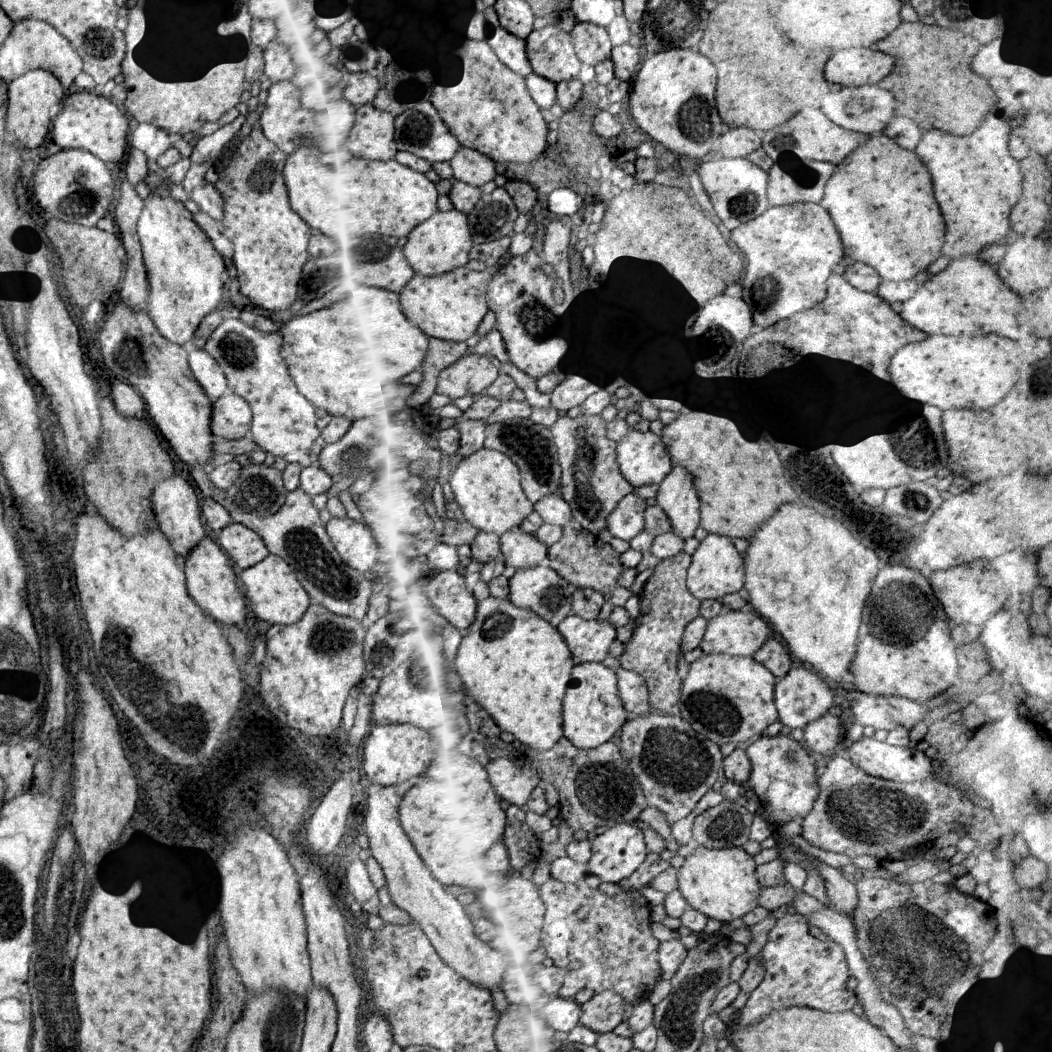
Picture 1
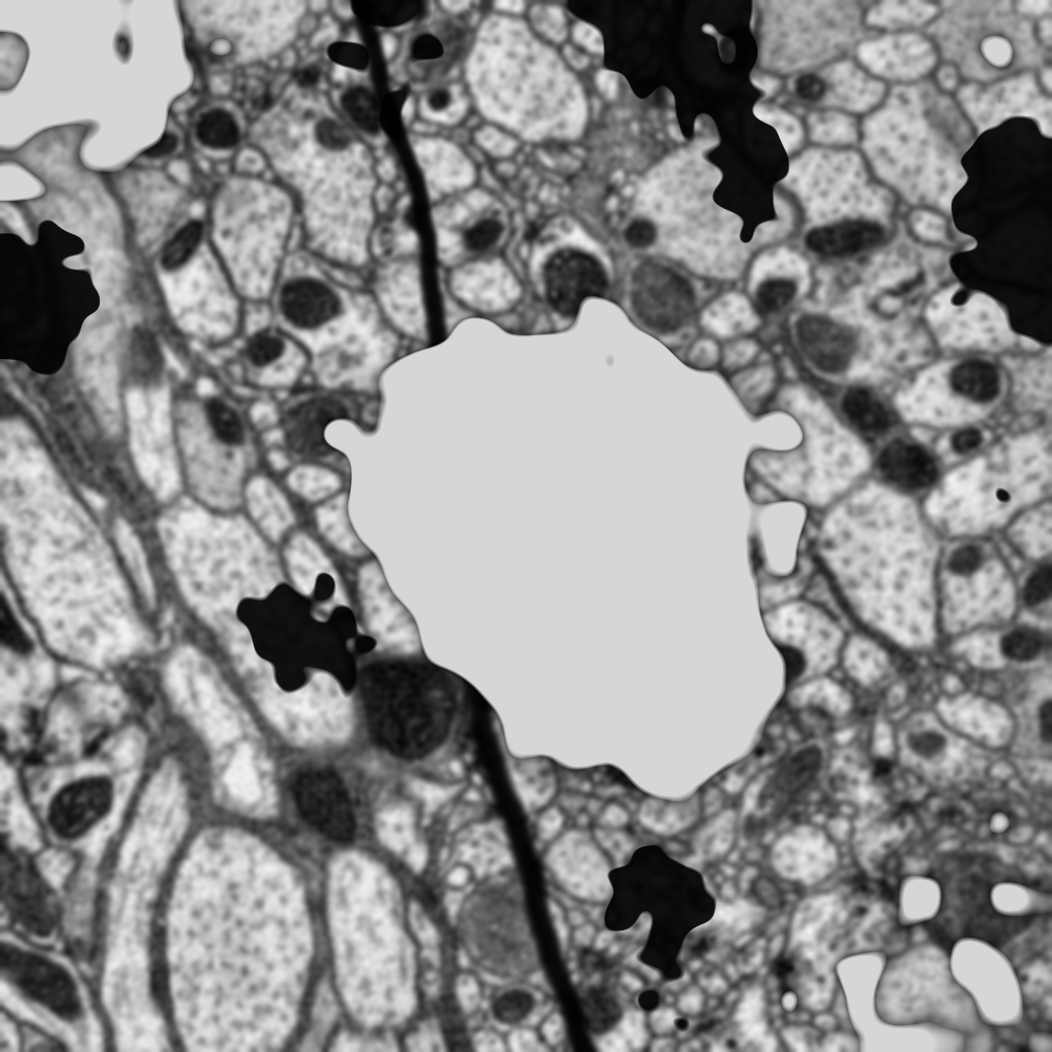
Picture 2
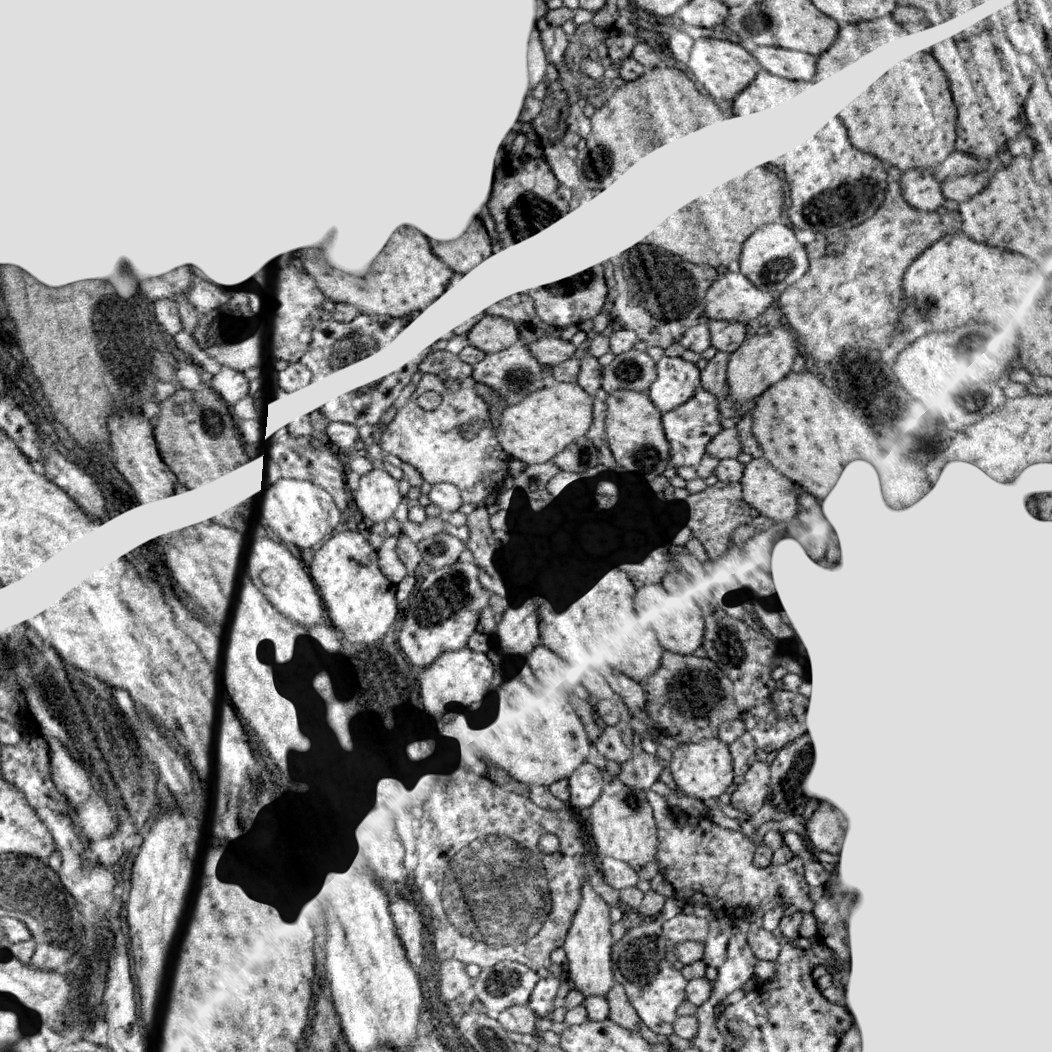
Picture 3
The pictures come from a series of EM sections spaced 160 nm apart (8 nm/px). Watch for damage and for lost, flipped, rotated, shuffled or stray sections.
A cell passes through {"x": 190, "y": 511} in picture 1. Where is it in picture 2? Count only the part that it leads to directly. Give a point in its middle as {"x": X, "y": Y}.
{"x": 268, "y": 505}

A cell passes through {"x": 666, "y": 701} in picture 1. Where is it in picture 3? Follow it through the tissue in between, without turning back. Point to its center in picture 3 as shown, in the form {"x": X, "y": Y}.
{"x": 711, "y": 515}

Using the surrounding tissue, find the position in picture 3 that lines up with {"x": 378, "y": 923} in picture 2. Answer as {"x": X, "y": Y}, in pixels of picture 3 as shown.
{"x": 362, "y": 901}

